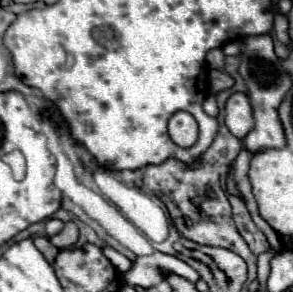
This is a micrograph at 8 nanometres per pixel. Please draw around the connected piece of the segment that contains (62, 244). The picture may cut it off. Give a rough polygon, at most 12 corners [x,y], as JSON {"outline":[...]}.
{"outline":[[68,221],[60,233],[50,237],[58,249],[78,241],[78,227]]}

